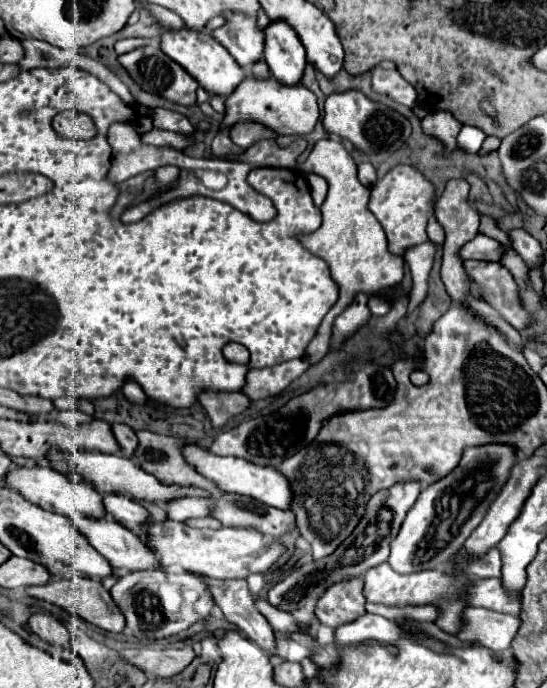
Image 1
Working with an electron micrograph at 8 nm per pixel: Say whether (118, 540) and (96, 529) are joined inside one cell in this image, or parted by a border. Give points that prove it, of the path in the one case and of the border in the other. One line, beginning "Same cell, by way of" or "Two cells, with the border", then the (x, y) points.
Same cell, by way of (107, 534)

